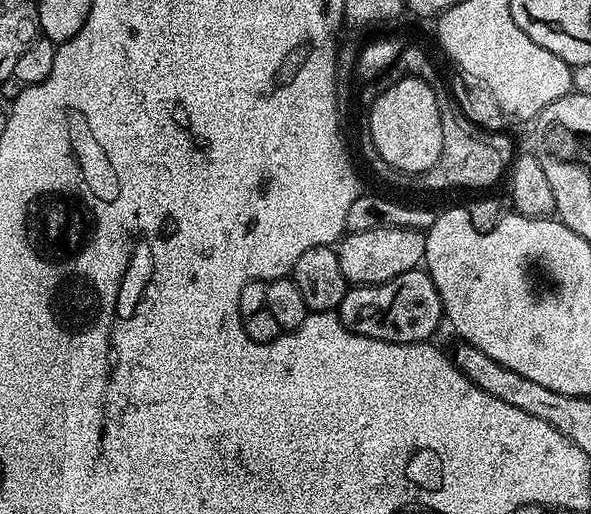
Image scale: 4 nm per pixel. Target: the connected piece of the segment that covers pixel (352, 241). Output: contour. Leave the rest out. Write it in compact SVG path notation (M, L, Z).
M390 227L348 233L340 238L335 250L338 264L342 266L342 275L346 275L349 283L353 286L377 285L386 283L411 269L421 268L426 243L421 230Z

